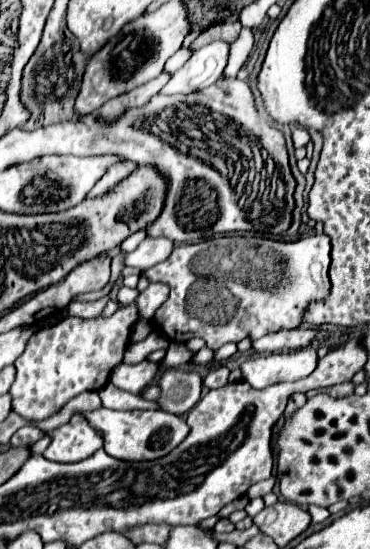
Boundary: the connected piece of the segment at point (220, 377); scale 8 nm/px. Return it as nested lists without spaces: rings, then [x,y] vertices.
[[[218,367],[218,369],[212,369],[206,377],[204,377],[204,385],[208,389],[218,389],[218,387],[224,387],[226,381],[228,381],[228,369],[226,367]]]

